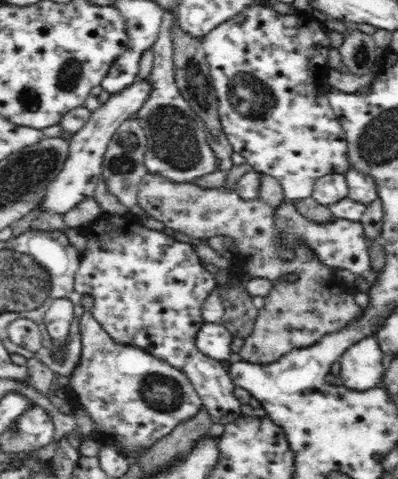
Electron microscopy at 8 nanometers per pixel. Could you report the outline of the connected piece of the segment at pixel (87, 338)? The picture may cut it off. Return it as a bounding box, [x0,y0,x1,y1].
[64,293,203,459]

